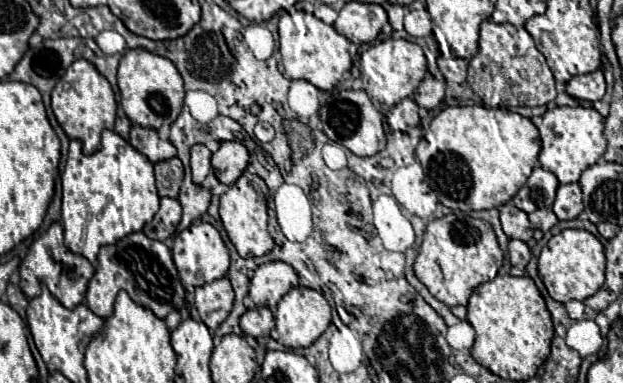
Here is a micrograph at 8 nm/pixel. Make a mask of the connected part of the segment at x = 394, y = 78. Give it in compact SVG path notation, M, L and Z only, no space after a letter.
M393 38L383 40L361 54L363 90L371 94L375 100L379 100L381 104L387 104L389 108L399 104L403 98L413 96L425 72L427 72L427 58L421 46L407 40L393 40Z

